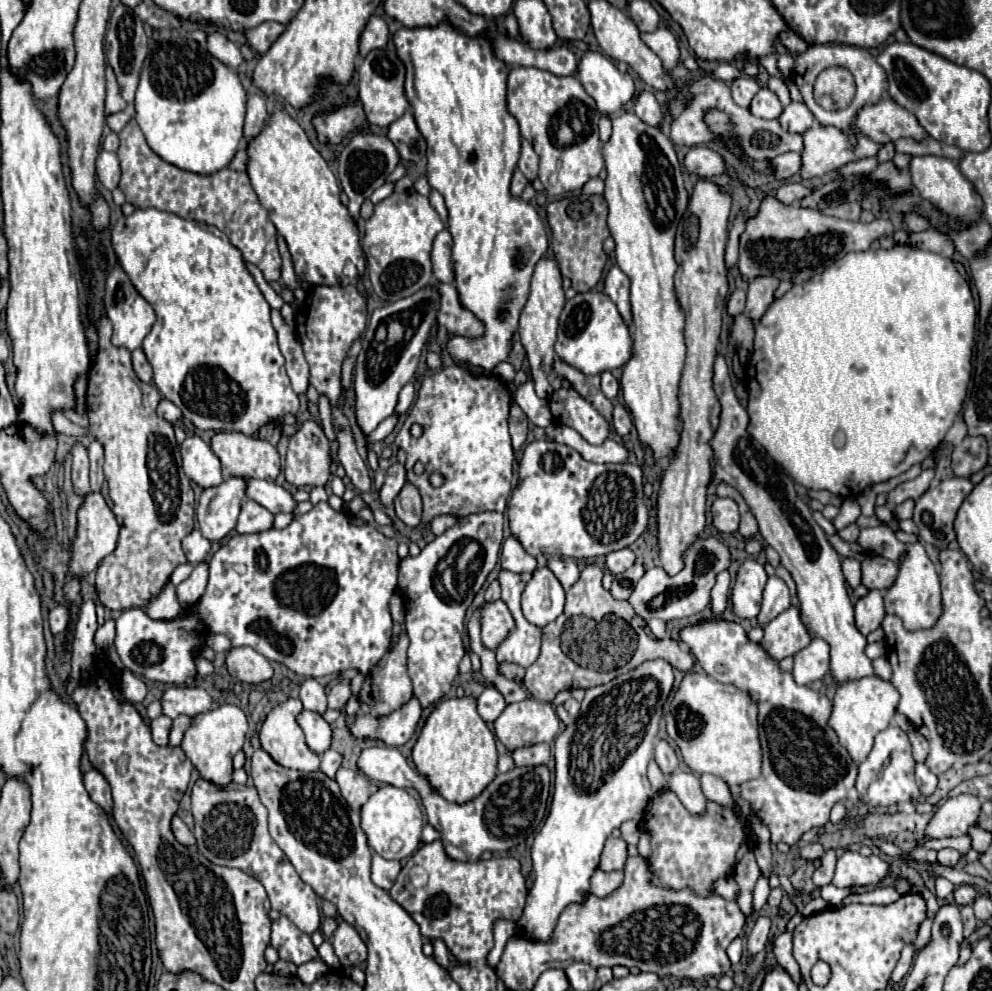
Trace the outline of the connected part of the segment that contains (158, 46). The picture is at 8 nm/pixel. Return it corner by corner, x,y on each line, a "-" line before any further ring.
154,31
134,105
136,121
150,149
178,169
212,175
228,167
242,141
246,91
238,73
212,57
184,31

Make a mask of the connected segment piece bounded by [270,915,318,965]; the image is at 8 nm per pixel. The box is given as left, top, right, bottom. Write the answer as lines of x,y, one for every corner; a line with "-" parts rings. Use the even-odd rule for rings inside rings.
280,915
280,919
272,923
272,943
270,945
278,951
280,959
292,961
296,965
302,965
318,957
318,951
312,945
310,935
296,929
296,925
292,925
292,921
288,921
288,917
284,915

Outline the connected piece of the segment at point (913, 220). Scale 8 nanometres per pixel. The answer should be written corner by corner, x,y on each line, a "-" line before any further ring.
908,215
906,221
908,221
908,229
910,229
910,231
926,231
926,229
930,229
930,223
928,223
924,217

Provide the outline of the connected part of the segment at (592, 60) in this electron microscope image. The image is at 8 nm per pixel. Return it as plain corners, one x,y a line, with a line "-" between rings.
586,51
580,57
578,79
596,101
598,111
606,117
624,113
626,103
638,95
630,73
620,73
616,65
598,51

